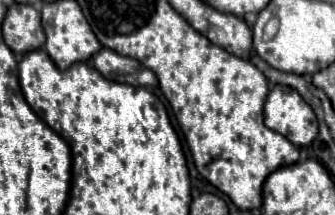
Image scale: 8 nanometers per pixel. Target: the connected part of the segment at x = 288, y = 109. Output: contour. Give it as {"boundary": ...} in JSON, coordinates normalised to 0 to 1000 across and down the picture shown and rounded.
{"boundary":[[[821,395],[791,470],[791,581],[887,684],[922,674],[946,637],[946,544],[904,451],[857,405]]]}

